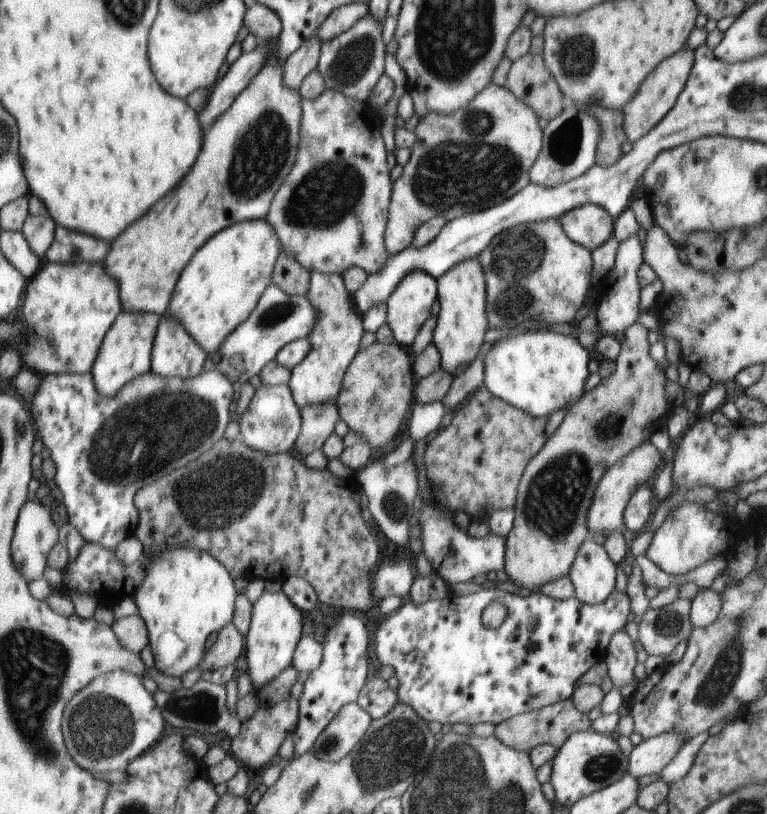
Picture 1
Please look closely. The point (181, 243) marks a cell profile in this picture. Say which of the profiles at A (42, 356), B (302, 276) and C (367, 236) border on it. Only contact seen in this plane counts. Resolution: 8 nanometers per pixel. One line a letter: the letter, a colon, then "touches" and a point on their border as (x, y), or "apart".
A: touches (117, 283)
B: apart
C: touches (293, 161)

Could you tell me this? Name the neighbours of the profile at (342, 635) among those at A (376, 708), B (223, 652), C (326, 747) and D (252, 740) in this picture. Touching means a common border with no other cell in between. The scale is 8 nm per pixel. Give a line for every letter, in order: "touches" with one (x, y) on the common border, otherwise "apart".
A: touches (360, 690)
B: apart
C: touches (329, 721)
D: touches (298, 717)

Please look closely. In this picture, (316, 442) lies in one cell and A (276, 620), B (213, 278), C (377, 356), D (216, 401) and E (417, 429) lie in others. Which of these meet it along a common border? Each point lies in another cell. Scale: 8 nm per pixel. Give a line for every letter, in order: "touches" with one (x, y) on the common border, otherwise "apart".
A: apart
B: apart
C: touches (338, 410)
D: apart
E: apart

